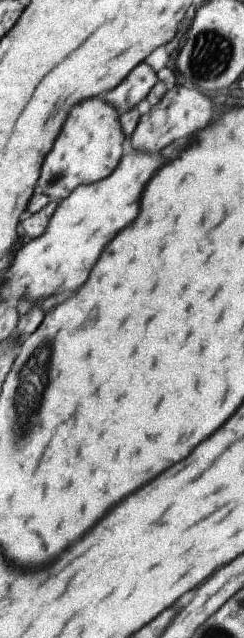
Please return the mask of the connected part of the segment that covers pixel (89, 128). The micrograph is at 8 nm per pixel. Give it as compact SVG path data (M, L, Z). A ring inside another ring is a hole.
M87 98L69 110L51 150L47 152L35 192L63 201L77 185L88 185L109 176L123 157L119 110L101 98Z

